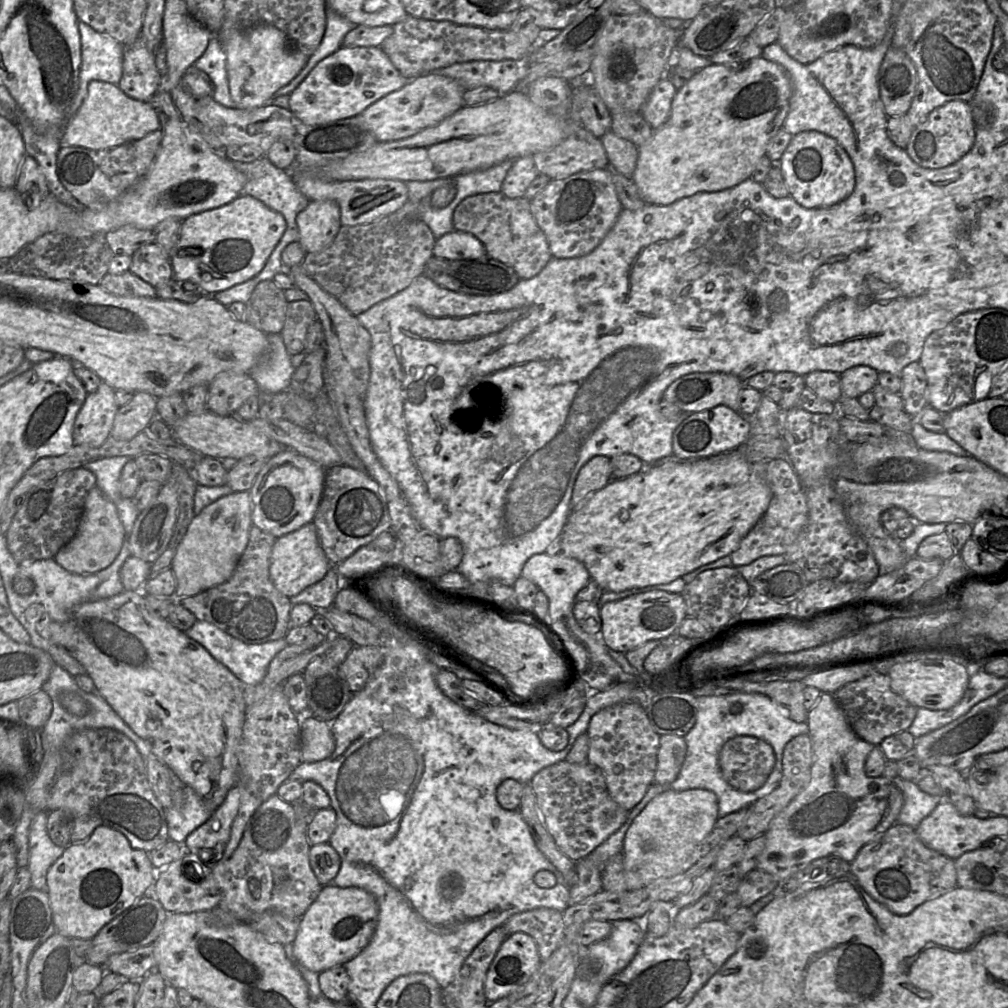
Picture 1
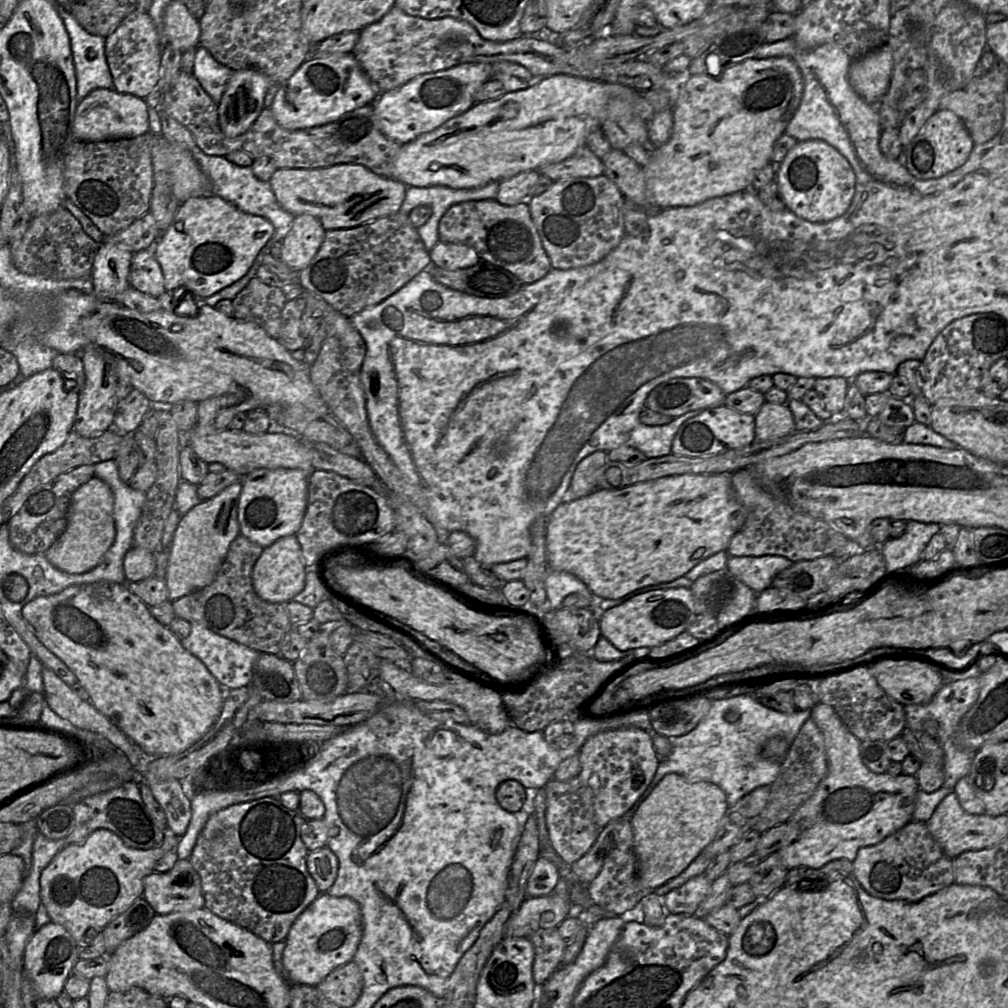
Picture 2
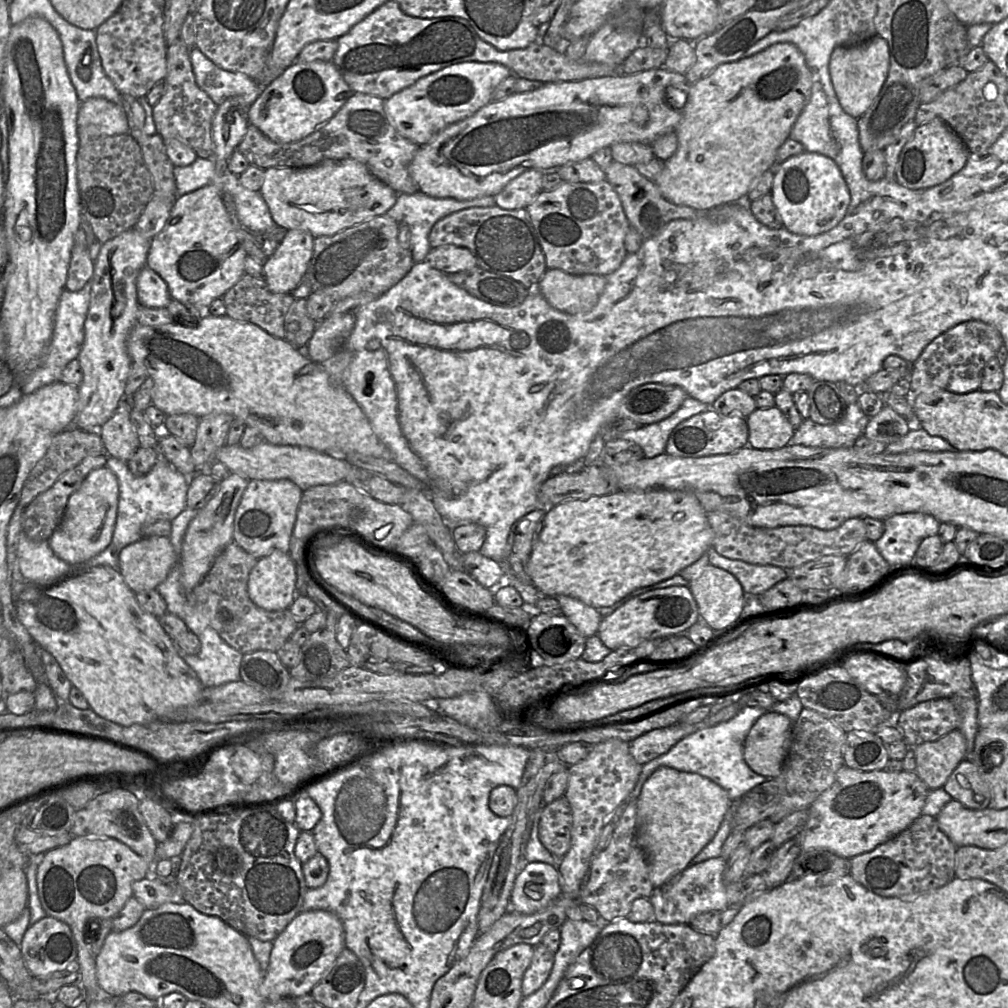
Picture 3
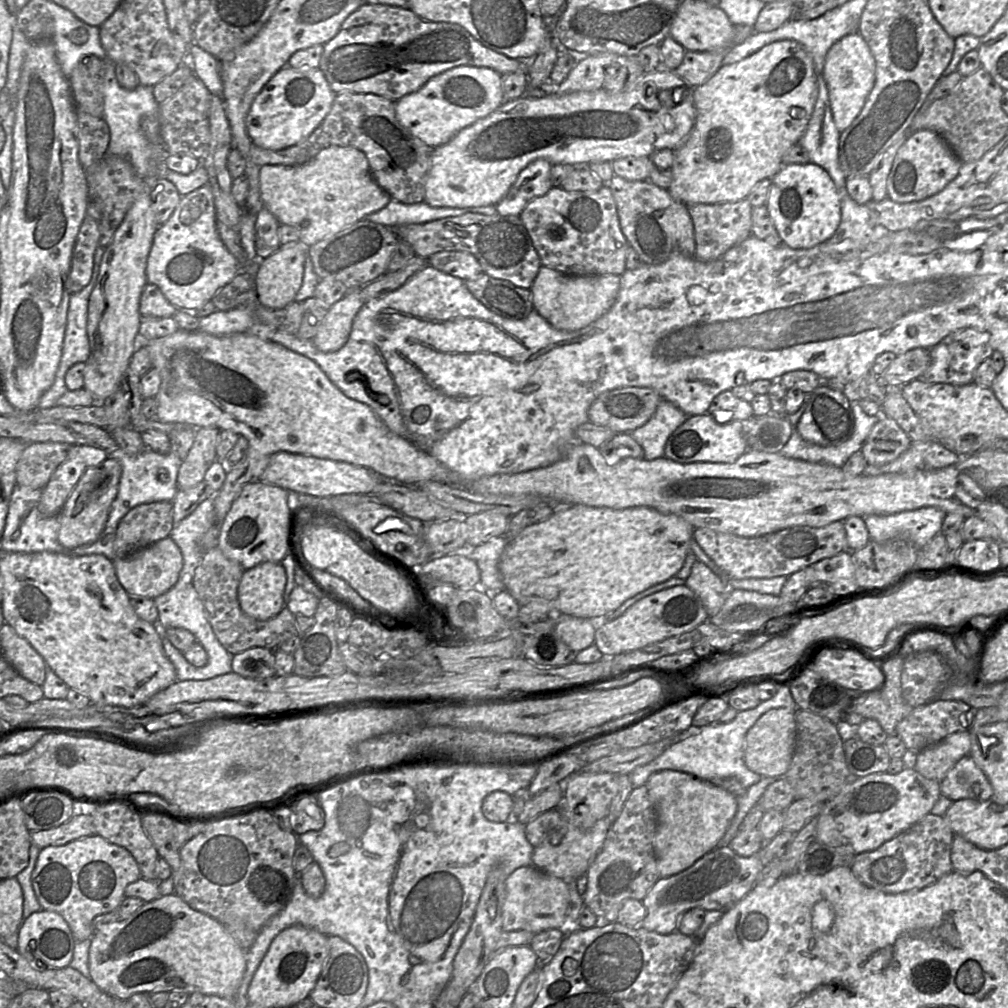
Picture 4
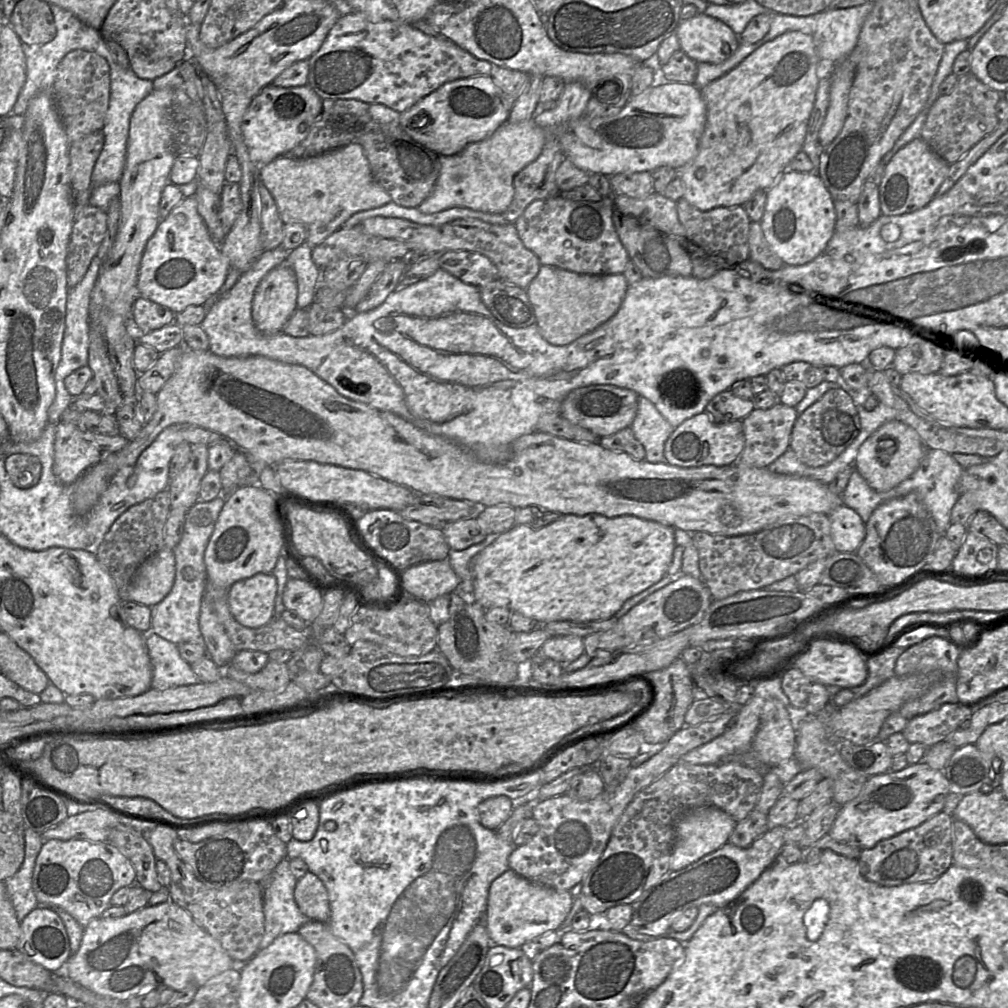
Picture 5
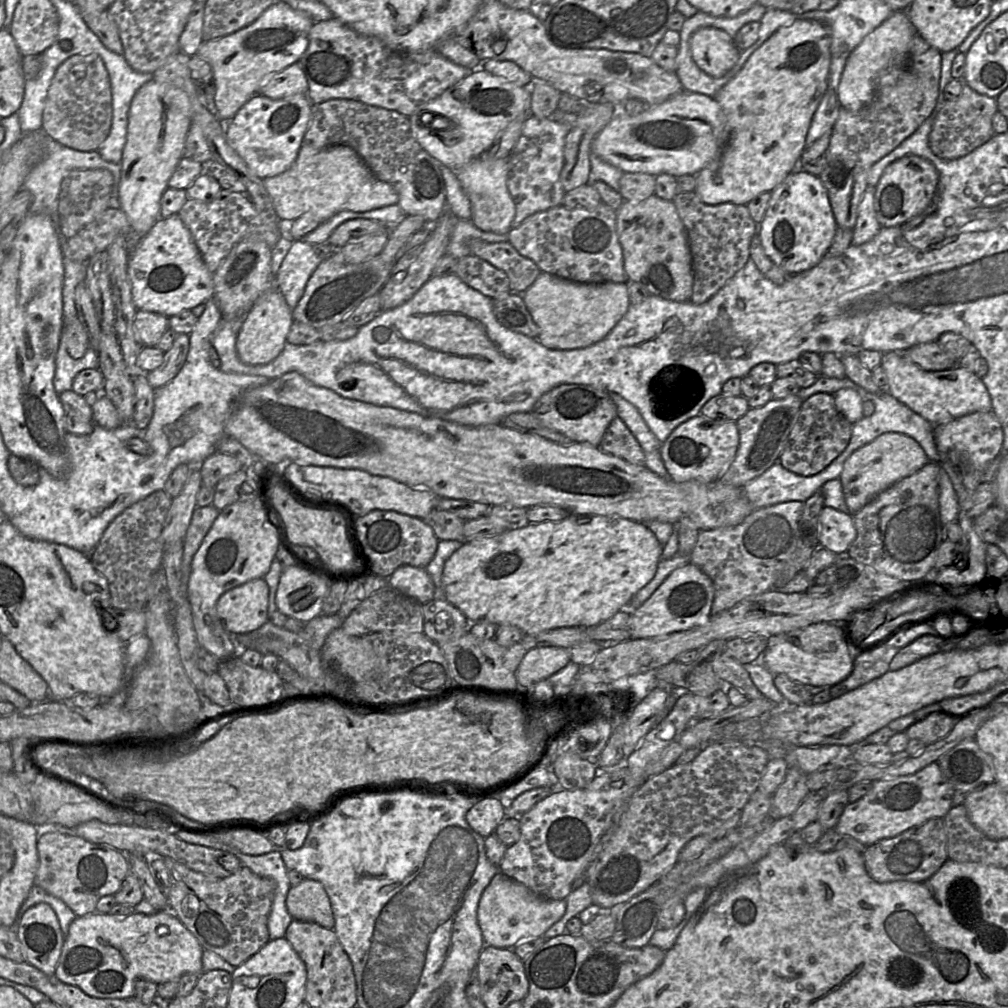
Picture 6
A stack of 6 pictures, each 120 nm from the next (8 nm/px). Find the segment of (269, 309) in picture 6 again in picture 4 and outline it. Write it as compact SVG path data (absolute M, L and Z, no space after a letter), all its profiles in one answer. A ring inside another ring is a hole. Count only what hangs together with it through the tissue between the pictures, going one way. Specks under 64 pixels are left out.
M300 241L290 242L262 260L255 276L255 285L263 306L281 309L295 301L302 284L308 247Z

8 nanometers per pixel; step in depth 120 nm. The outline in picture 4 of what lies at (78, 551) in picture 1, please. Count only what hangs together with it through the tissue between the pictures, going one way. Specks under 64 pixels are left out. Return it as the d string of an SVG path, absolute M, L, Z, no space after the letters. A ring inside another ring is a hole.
M107 458L85 471L60 512L58 541L64 548L71 550L91 544L100 537L117 496L121 473L121 464L113 458Z

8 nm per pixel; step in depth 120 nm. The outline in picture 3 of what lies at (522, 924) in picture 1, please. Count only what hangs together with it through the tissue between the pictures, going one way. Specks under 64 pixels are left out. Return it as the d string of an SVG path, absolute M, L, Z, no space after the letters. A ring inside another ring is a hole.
M542 943L534 946L531 964L522 978L523 997L531 995L543 986L551 973L554 958L555 953L548 950Z

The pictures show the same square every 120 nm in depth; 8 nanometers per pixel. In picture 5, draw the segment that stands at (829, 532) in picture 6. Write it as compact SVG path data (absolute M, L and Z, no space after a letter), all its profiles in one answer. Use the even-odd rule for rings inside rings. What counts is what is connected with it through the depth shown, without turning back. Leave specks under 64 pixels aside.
M841 505L830 515L835 552L856 552L865 538L865 523L851 508Z

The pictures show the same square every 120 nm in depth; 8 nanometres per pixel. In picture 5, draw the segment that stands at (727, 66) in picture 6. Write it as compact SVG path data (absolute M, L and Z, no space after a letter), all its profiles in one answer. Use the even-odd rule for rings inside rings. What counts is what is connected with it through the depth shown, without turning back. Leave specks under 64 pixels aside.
M704 13L680 21L676 34L681 49L697 63L722 63L740 44L739 36L728 25Z

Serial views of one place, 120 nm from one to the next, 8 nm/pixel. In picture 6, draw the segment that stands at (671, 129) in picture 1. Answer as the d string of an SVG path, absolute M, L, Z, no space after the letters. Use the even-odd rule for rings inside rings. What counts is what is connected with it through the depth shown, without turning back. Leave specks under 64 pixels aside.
M796 20L779 28L748 58L742 69L714 96L724 114L724 143L714 159L696 175L695 193L705 204L744 204L762 192L772 192L794 171L806 148L812 118L827 90L831 33L816 20Z

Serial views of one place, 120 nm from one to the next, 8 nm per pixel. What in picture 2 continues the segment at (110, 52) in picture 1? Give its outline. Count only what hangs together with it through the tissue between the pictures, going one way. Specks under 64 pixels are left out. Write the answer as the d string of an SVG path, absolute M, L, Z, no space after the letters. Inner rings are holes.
M56 4L68 32L77 79L77 101L97 88L114 89L105 56L105 37L87 32L72 14Z

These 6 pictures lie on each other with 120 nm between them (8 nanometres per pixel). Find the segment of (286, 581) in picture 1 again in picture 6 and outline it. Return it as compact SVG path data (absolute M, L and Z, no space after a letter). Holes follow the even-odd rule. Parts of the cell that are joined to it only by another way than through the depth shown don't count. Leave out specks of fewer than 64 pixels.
M260 577L224 592L217 601L216 611L228 632L246 634L269 620L268 605L269 586Z

